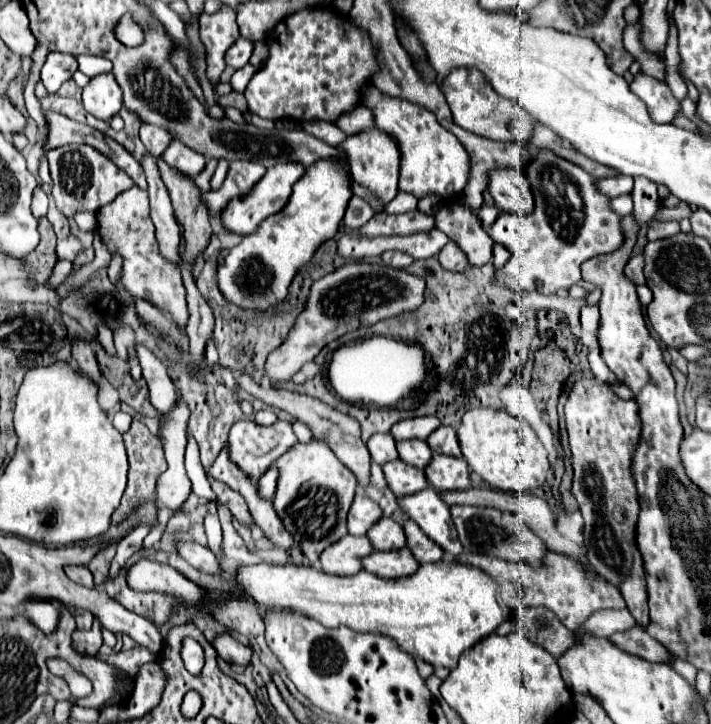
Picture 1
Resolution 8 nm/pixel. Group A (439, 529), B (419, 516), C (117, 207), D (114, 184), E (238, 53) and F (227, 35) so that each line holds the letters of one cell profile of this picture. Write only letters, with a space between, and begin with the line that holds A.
A B
C
D
E
F

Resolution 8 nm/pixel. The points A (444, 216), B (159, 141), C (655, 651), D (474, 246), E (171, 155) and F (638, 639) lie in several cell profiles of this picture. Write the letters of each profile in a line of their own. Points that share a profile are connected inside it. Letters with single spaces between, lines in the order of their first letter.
A D
B
C F
E

